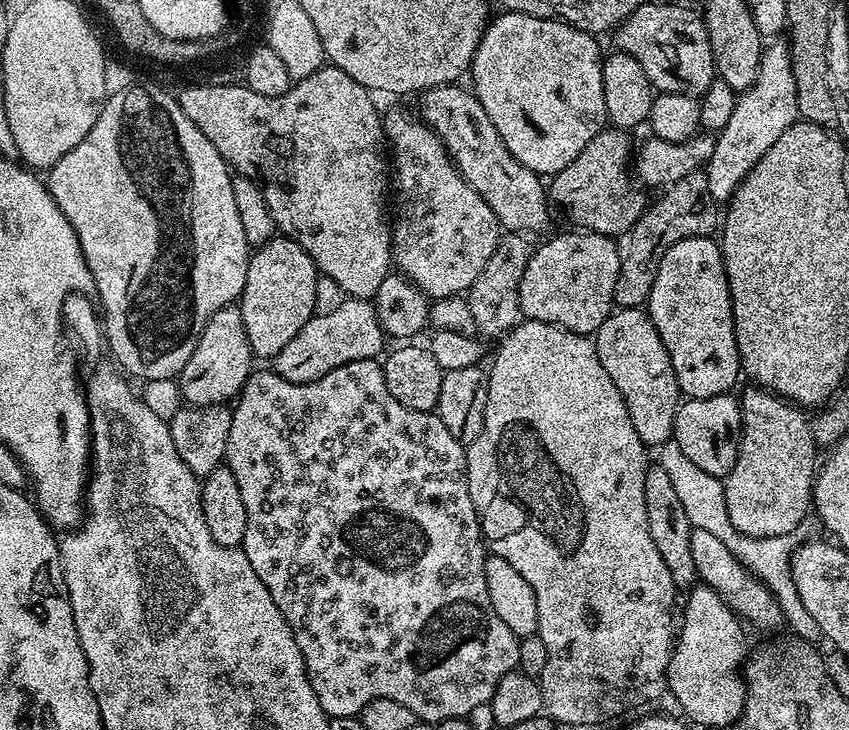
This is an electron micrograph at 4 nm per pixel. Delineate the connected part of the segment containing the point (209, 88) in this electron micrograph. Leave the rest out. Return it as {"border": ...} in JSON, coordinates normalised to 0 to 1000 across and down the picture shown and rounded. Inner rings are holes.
{"border":[[[390,85],[383,86],[380,92],[370,96],[364,105],[347,111],[344,119],[337,123],[337,129],[327,129],[326,132],[314,132],[313,129],[299,129],[299,123],[294,123],[286,114],[279,115],[226,115],[223,121],[217,121],[210,126],[210,136],[214,145],[214,156],[219,156],[219,162],[224,162],[224,167],[229,167],[229,173],[233,173],[233,178],[238,178],[238,184],[243,184],[243,189],[247,189],[247,200],[252,200],[252,205],[257,205],[257,211],[261,211],[261,216],[273,216],[278,222],[285,222],[285,216],[290,214],[290,181],[297,181],[297,195],[302,195],[304,200],[309,197],[313,203],[313,197],[325,189],[327,203],[332,200],[332,208],[327,211],[327,219],[332,214],[339,214],[342,222],[335,227],[325,230],[325,241],[327,241],[327,252],[330,260],[325,263],[325,271],[330,274],[330,303],[325,305],[326,314],[331,310],[338,312],[351,312],[344,315],[349,318],[351,326],[346,326],[346,332],[351,332],[351,337],[356,337],[356,342],[360,342],[360,348],[365,348],[365,353],[372,360],[373,374],[378,378],[388,378],[403,395],[406,407],[418,408],[422,411],[433,411],[442,407],[445,392],[450,392],[450,381],[459,377],[459,368],[464,362],[462,348],[462,312],[459,301],[452,297],[452,256],[459,252],[459,225],[455,218],[455,188],[452,184],[452,166],[450,153],[443,149],[439,127],[435,122],[429,121],[422,112],[417,112],[417,107],[412,107],[412,101],[408,101],[408,96],[395,93]]]}

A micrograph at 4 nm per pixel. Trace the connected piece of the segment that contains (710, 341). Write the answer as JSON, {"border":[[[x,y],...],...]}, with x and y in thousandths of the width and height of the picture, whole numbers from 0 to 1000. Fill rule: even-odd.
{"border":[[[839,323],[808,326],[784,342],[763,404],[761,426],[775,452],[775,463],[780,463],[780,474],[784,474],[784,485],[789,485],[807,544],[826,548],[863,536],[874,505],[853,355]]]}

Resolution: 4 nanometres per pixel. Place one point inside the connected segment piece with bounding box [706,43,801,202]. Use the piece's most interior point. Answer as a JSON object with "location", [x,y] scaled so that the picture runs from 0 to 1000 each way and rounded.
{"location":[898,155]}

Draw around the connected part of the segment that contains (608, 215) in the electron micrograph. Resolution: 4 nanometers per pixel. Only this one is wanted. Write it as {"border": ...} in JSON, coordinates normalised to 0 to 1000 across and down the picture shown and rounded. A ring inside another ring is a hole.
{"border":[[[713,174],[695,193],[690,205],[671,222],[671,227],[649,242],[643,258],[647,275],[651,281],[660,279],[661,288],[678,305],[675,308],[680,314],[728,326],[742,316],[763,285],[764,271],[744,253],[742,221],[747,214],[747,196],[740,186],[743,185],[734,175]]]}

